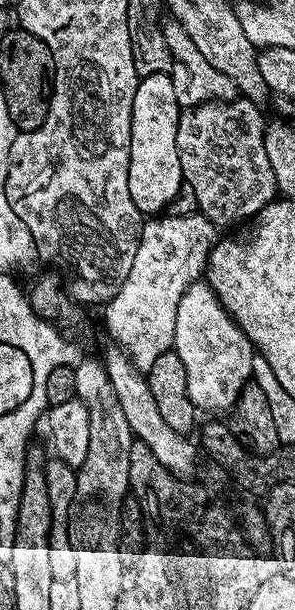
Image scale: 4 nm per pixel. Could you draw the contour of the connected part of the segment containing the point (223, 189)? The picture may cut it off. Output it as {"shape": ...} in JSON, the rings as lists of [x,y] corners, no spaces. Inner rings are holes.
{"shape":[[[245,98],[225,102],[211,102],[201,108],[183,111],[178,118],[176,150],[180,158],[180,170],[185,184],[196,190],[198,212],[207,216],[216,226],[238,224],[257,216],[264,206],[271,204],[279,195],[276,174],[272,174],[272,162],[266,153],[267,121],[262,121],[262,112],[257,103]]]}

